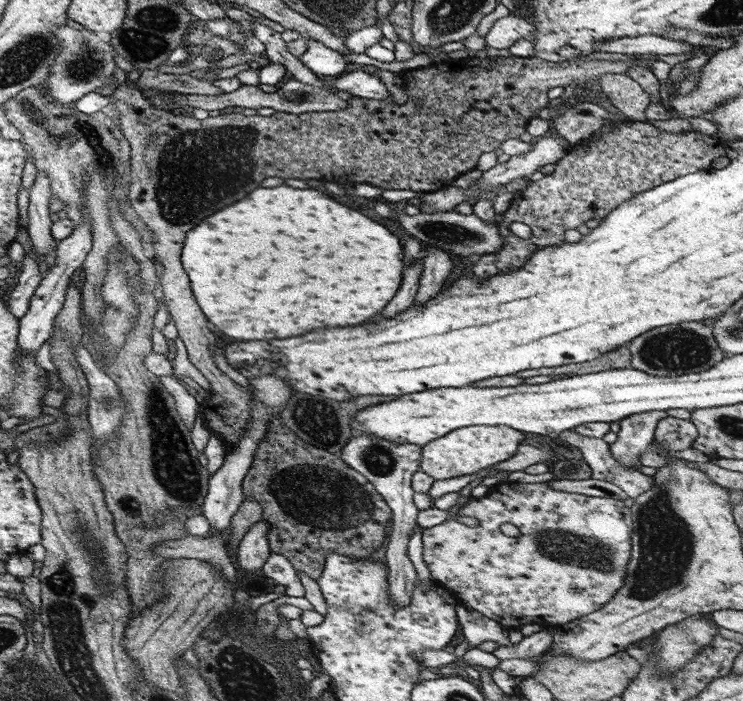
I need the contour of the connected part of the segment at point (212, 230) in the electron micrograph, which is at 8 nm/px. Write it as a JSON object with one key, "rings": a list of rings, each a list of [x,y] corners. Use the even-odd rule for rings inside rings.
{"rings":[[[275,186],[275,188],[255,188],[251,190],[241,202],[233,202],[231,206],[225,206],[217,214],[207,216],[203,222],[199,222],[193,230],[185,234],[185,242],[181,248],[181,264],[185,274],[189,276],[189,286],[193,292],[195,302],[199,304],[205,318],[217,326],[223,334],[239,340],[271,340],[271,338],[287,338],[295,334],[303,334],[307,330],[315,328],[331,328],[331,326],[349,326],[359,324],[367,320],[369,316],[377,314],[397,292],[401,282],[401,270],[403,270],[403,250],[399,244],[399,238],[393,236],[385,226],[365,218],[363,214],[349,210],[321,192],[315,190],[297,190],[289,186]]]}

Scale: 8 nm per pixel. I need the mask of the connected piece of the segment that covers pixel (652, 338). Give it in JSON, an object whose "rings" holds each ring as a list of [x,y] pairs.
{"rings":[[[681,322],[651,328],[630,340],[627,350],[630,354],[631,369],[658,377],[703,372],[726,356],[725,352],[717,346],[717,342],[711,334],[711,327],[703,322]]]}

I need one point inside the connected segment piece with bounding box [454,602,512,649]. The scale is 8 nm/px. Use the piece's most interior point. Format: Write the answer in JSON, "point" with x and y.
{"point":[476,628]}

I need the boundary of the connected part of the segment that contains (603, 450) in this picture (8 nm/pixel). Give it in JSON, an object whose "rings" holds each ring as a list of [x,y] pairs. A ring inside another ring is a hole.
{"rings":[[[571,429],[559,433],[558,439],[567,446],[568,448],[575,447],[577,450],[581,451],[583,459],[591,469],[590,478],[593,480],[602,480],[609,482],[617,487],[619,487],[626,496],[634,499],[639,496],[645,490],[651,488],[651,485],[655,485],[653,478],[642,474],[637,471],[637,469],[631,469],[631,467],[625,468],[625,465],[620,464],[613,456],[610,455],[609,441],[610,438],[593,438],[587,436],[581,436]]]}

